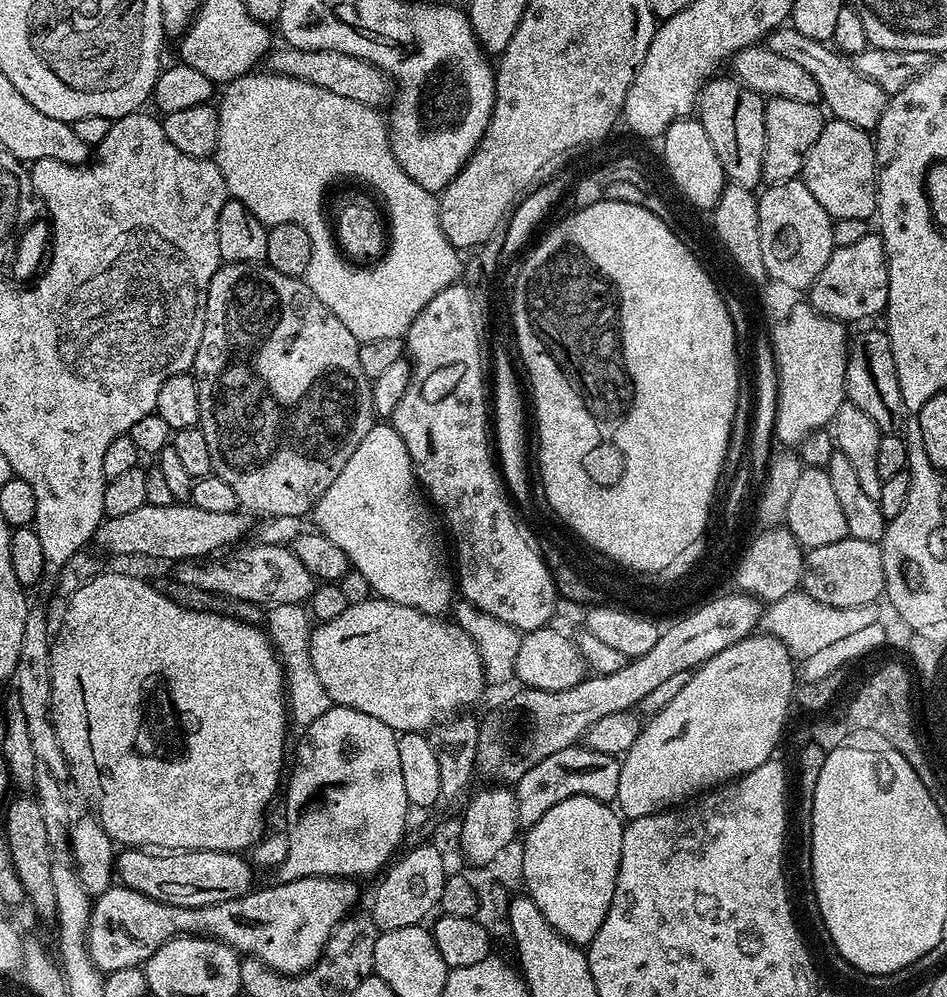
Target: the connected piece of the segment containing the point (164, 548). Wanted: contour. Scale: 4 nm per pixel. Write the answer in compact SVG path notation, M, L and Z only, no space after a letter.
M173 502L166 506L146 503L131 514L122 514L118 518L109 516L101 520L94 544L112 556L149 556L152 560L171 562L208 558L229 546L239 545L252 528L251 519L253 517L244 510L221 514L198 510L198 506L191 502Z

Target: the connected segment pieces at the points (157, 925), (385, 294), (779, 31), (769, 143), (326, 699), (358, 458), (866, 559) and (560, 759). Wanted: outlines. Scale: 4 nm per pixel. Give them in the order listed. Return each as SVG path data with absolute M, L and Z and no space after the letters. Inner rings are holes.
M303 876L297 880L275 883L269 888L257 887L245 896L230 898L230 902L218 902L214 906L201 908L163 904L154 898L146 898L146 894L138 894L138 890L133 888L107 888L92 901L92 913L88 923L90 958L96 968L107 974L114 970L126 970L126 966L143 966L154 954L154 950L158 950L158 946L170 942L175 936L210 936L213 940L220 940L230 946L237 954L260 960L275 972L281 972L284 976L296 976L316 965L330 934L340 925L340 921L355 909L352 907L360 896L360 888L356 885L359 883L355 879L342 876Z
M251 72L240 77L239 80L233 80L223 89L222 100L216 108L219 114L219 122L218 142L216 143L214 159L218 167L220 167L220 173L228 187L229 197L242 202L242 206L246 206L246 210L250 210L250 214L254 214L254 218L258 218L265 226L297 224L306 230L306 234L310 234L312 257L306 273L308 289L312 291L314 298L318 298L318 302L322 302L322 306L326 306L332 311L334 318L338 318L338 322L342 322L342 326L346 326L346 330L350 330L350 334L354 334L356 340L363 342L374 338L403 337L407 333L409 326L414 322L414 318L426 306L426 302L430 302L430 298L434 298L434 294L446 290L450 285L457 283L461 279L462 256L446 238L444 231L440 229L439 199L422 186L418 186L418 182L414 182L410 178L410 174L406 174L402 170L402 166L398 166L388 141L388 126L385 117L383 115L379 116L381 113L377 109L370 107L369 104L356 102L352 98L344 98L341 95L333 94L330 90L314 86L313 83L302 82L301 79L269 72L258 73ZM360 176L364 176L364 180L372 180L372 184L376 184L376 188L380 188L380 192L384 192L384 196L388 196L388 205L392 208L392 224L396 224L396 248L392 248L392 256L388 256L388 264L384 264L384 268L376 268L376 272L371 272L370 274L352 270L346 262L341 262L341 260L333 257L333 249L329 245L328 234L324 230L324 224L321 223L320 219L322 192L328 192L330 182L338 180L338 186L344 190L344 194L346 192L364 192Z
M781 26L769 32L766 37L766 47L774 50L774 54L782 54L789 62L802 66L814 82L818 82L818 90L823 107L835 119L850 122L850 126L858 126L865 130L875 129L882 118L884 108L888 105L890 96L878 86L878 82L870 82L870 78L862 78L853 66L849 57L836 51L831 43L814 38L806 38L806 34L798 34L790 26Z
M771 97L764 106L766 150L762 154L763 183L771 186L797 179L804 165L806 154L810 146L814 146L818 134L822 134L825 123L825 113L817 105L794 102L794 98Z
M282 604L271 609L267 613L266 625L267 631L273 637L276 636L301 636L301 640L288 640L284 644L282 651L282 667L284 670L284 687L286 689L286 703L288 714L293 725L307 726L318 722L326 710L333 708L333 702L330 694L326 694L326 686L318 678L314 670L314 662L310 658L308 641L304 639L310 632L310 612L307 607L297 606L294 604Z
M373 423L366 438L358 442L358 450L350 454L350 462L342 466L342 474L330 482L330 490L326 490L326 494L322 494L317 502L315 516L315 527L345 551L351 567L360 572L366 582L370 582L373 593L379 599L410 606L428 616L440 618L445 615L444 611L452 604L452 592L454 596L454 572L450 567L450 556L444 553L440 532L436 529L437 517L429 501L422 495L406 442L402 442L398 430L391 423Z
M847 535L830 546L809 548L804 554L804 573L800 578L802 590L810 598L826 606L866 606L876 604L885 595L884 567L880 544Z
M573 746L558 750L558 754L550 754L550 758L542 758L542 762L526 770L526 774L522 774L522 778L514 785L519 827L524 830L533 828L538 818L546 814L546 810L558 806L558 802L566 798L589 796L605 802L615 801L619 773L620 760L617 757L602 754L587 746Z

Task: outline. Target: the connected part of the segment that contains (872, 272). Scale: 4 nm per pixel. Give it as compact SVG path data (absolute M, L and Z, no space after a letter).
M870 234L851 246L833 248L830 262L826 262L822 274L814 278L806 300L822 315L841 322L864 320L879 312L881 315L888 306L888 259L880 235Z

